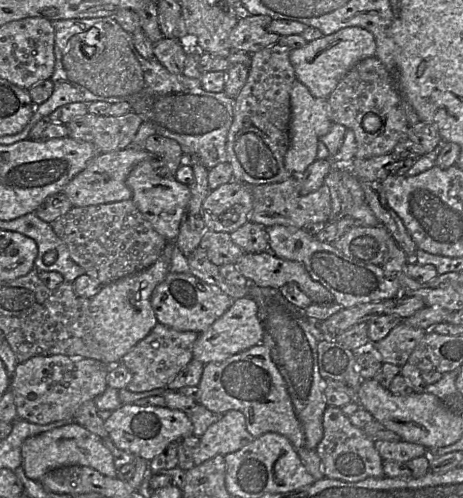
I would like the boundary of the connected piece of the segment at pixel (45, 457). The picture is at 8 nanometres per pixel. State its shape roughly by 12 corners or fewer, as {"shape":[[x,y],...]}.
{"shape":[[77,423],[25,439],[25,474],[91,467],[118,475],[102,438]]}

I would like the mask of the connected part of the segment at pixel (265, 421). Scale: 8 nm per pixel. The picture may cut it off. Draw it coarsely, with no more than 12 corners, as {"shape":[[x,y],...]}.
{"shape":[[265,344],[206,364],[199,404],[285,436],[315,481],[287,385]]}

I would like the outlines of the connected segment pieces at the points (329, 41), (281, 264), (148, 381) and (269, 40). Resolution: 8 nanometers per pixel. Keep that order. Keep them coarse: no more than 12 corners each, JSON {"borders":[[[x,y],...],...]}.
{"borders":[[[350,26],[291,50],[296,78],[327,99],[376,42]],[[270,252],[235,263],[247,282],[280,289],[295,283],[314,303],[333,296],[304,265]],[[158,322],[122,358],[133,393],[167,389],[197,332]],[[267,15],[240,18],[232,51],[252,55],[277,43]]]}

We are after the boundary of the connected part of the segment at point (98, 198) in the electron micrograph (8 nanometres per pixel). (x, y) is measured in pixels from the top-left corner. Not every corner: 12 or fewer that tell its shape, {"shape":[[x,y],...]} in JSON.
{"shape":[[147,150],[98,153],[62,190],[73,207],[132,199]]}

